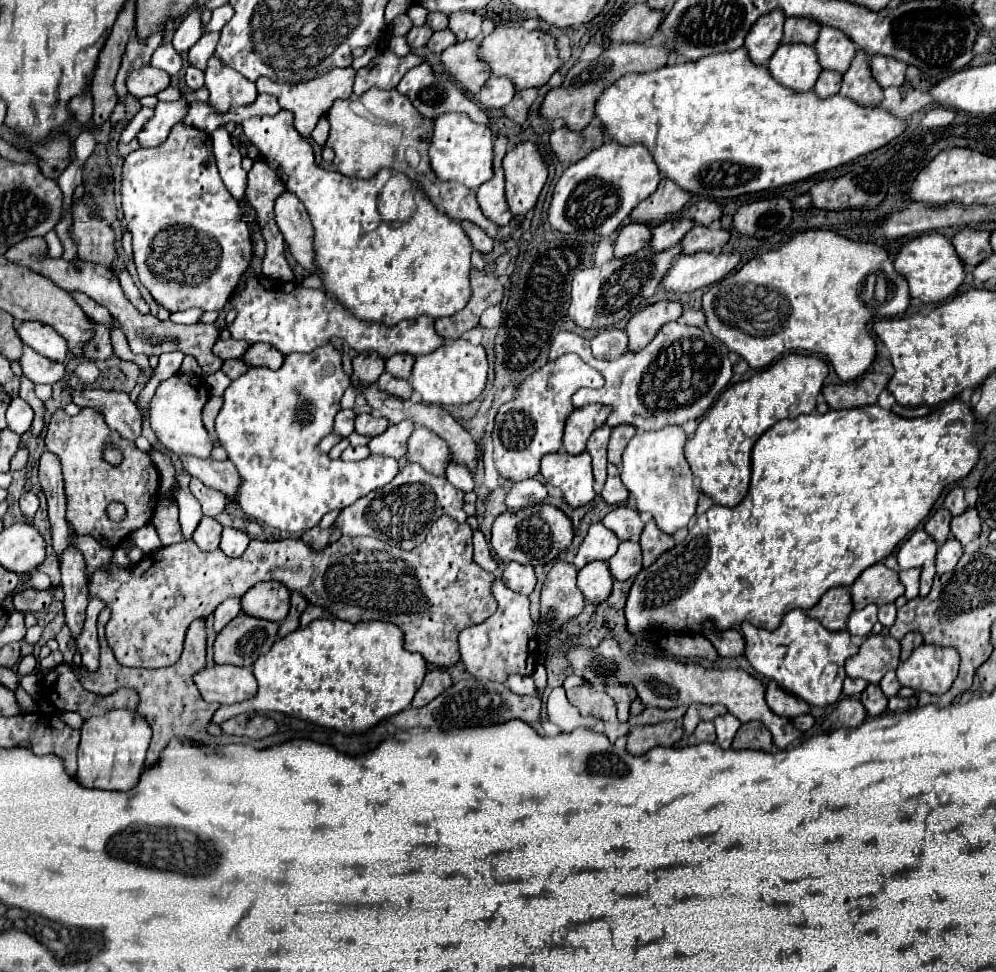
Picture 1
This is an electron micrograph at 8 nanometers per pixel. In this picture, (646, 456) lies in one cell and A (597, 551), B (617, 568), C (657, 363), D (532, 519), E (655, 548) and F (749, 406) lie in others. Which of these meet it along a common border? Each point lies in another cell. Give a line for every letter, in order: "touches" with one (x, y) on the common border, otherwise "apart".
A: apart
B: apart
C: touches (659, 428)
D: apart
E: touches (660, 528)
F: touches (689, 466)

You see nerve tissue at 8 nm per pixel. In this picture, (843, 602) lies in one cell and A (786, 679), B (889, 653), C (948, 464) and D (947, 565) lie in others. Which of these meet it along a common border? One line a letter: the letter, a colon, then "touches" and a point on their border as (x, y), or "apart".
A: touches (822, 624)
B: apart
C: touches (825, 592)
D: apart

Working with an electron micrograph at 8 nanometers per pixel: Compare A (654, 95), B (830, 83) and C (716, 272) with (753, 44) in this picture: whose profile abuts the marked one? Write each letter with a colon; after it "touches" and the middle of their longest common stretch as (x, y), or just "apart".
A: touches (751, 59)
B: apart
C: apart

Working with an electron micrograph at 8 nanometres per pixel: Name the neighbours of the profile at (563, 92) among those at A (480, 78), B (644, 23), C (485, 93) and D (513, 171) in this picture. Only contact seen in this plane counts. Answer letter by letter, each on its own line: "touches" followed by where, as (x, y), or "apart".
A: apart
B: touches (625, 42)
C: apart
D: apart

